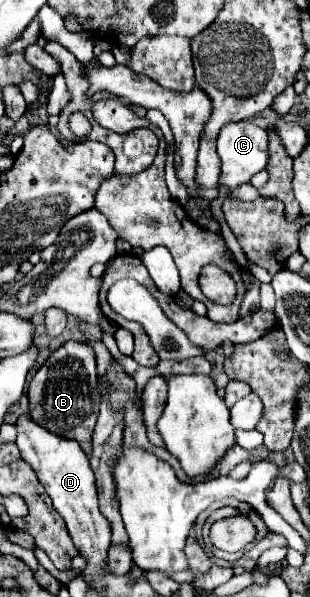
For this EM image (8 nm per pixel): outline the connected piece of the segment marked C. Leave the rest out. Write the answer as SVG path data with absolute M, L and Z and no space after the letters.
M242 120L236 124L226 124L220 130L218 136L218 156L222 160L222 172L220 172L220 188L234 190L242 184L248 184L254 174L266 168L270 154L268 154L268 132L264 128L258 128L256 124Z

